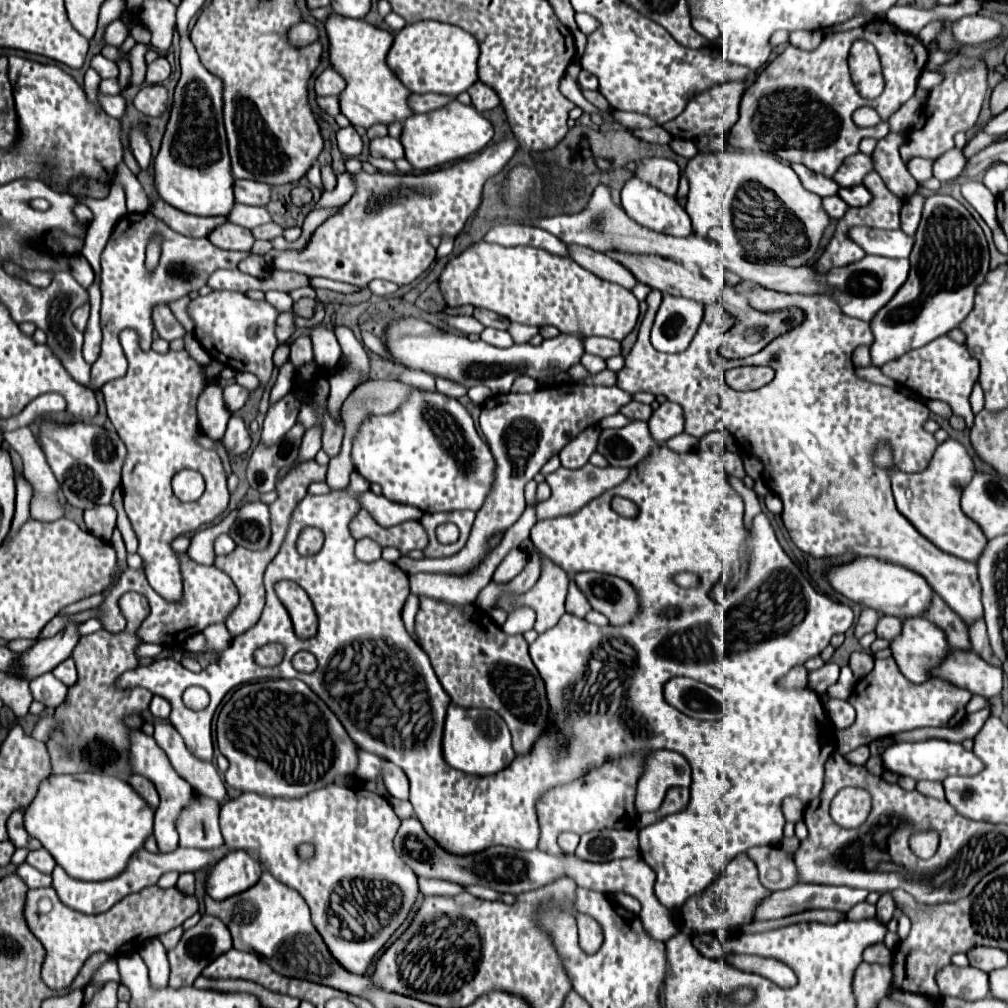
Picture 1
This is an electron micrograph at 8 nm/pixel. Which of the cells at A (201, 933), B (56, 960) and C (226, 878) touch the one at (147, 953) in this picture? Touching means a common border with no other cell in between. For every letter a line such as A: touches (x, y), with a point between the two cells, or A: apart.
A: touches (170, 967)
B: touches (146, 941)
C: apart

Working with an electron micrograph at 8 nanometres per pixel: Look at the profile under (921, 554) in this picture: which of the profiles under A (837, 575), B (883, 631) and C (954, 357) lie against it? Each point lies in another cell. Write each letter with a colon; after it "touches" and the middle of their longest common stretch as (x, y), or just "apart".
A: touches (903, 567)
B: apart
C: touches (916, 396)

